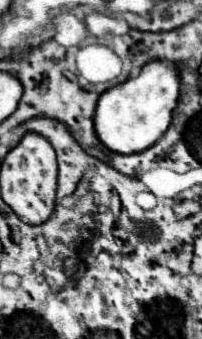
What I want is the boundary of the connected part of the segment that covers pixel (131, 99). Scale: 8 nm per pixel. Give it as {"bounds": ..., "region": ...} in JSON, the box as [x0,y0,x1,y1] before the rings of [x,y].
{"bounds":[93,60,179,154],"region":[[[155,60],[145,64],[137,76],[103,92],[97,100],[93,126],[99,142],[115,154],[139,154],[155,144],[169,128],[171,112],[179,98],[179,72],[173,64]]]}

